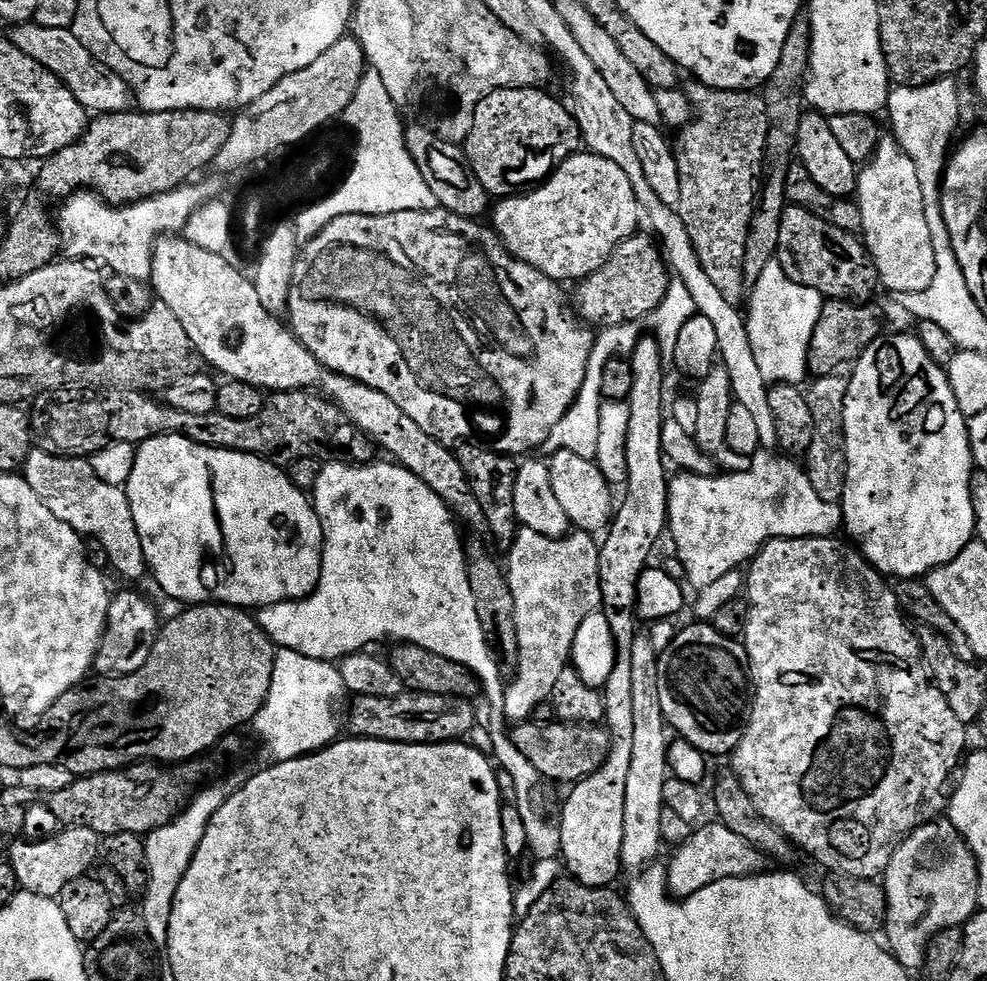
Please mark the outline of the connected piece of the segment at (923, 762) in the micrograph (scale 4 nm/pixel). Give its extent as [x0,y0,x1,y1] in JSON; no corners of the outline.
[730,536,969,880]

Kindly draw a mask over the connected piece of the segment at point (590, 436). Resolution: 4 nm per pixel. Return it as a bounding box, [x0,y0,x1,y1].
[547,323,642,460]

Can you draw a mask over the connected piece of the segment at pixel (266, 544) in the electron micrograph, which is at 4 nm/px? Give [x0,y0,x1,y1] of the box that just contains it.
[126,436,324,610]

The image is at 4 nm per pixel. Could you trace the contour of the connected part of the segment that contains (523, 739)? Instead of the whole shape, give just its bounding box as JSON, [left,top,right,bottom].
[510,722,612,786]

